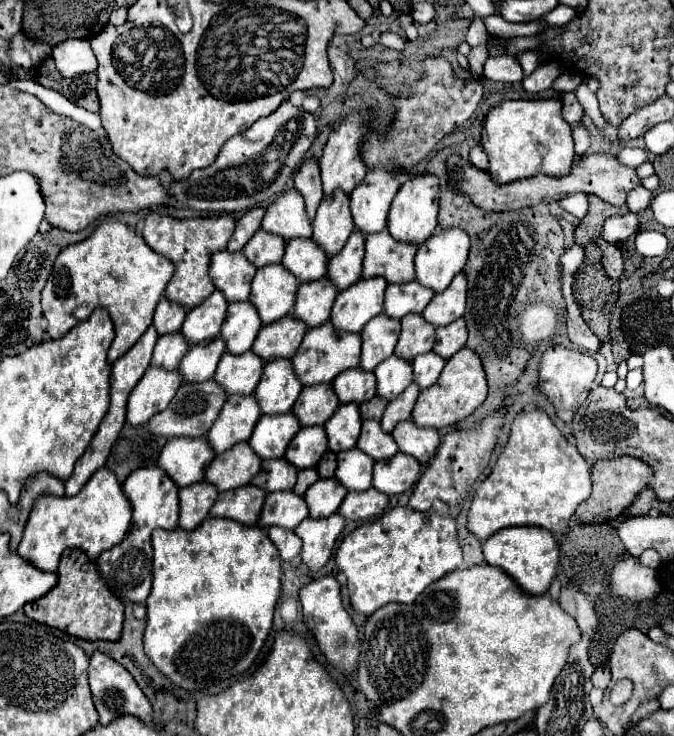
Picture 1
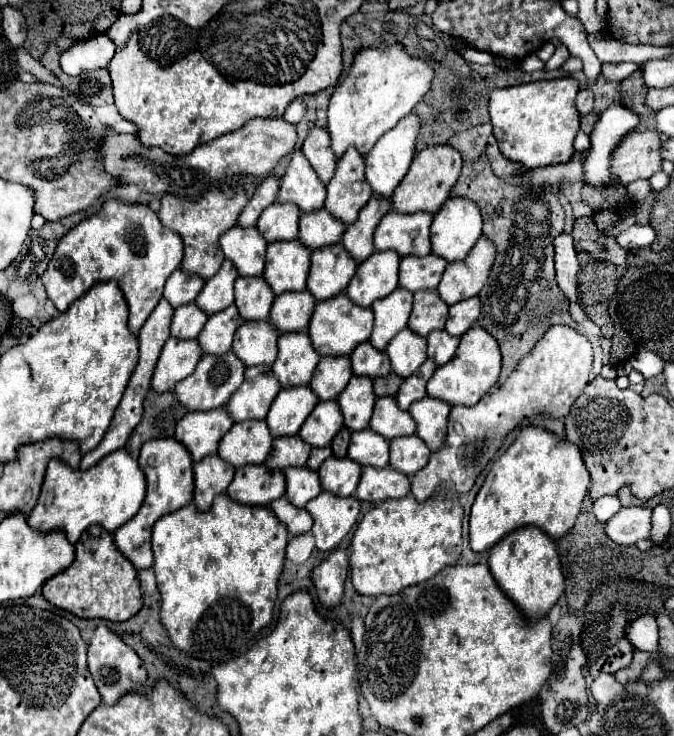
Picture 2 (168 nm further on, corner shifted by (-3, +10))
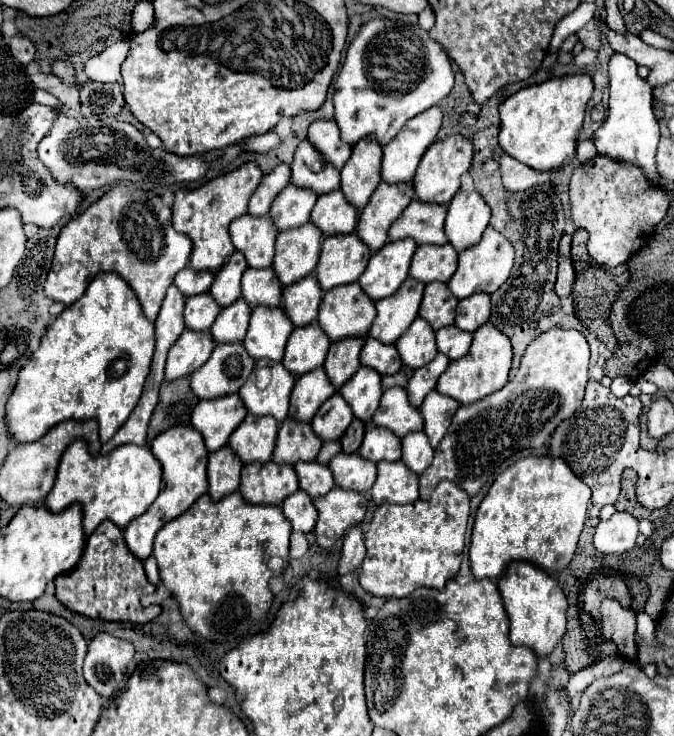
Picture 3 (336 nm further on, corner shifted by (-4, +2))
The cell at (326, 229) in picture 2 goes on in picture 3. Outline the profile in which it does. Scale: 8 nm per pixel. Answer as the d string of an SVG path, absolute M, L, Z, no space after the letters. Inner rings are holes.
M333 191L327 195L321 195L313 207L311 223L321 229L323 237L333 235L347 235L355 231L357 225L357 211L351 209L351 205L345 201L343 193Z

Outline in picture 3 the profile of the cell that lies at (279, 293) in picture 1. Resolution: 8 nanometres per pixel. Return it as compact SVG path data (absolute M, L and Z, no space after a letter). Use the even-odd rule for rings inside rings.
M307 223L301 229L289 229L277 235L273 271L281 285L293 285L313 273L321 251L321 233Z

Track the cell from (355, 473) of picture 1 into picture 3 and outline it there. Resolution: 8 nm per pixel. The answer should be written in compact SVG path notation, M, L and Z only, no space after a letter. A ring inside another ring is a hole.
M369 425L359 447L359 455L367 461L399 461L401 459L401 441L387 429L379 429L377 425Z

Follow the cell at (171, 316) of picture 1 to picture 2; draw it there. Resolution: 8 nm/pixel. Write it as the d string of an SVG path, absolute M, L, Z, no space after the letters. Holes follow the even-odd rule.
M176 269L164 287L164 297L170 301L170 305L176 309L180 305L188 305L192 303L198 293L204 287L204 279L198 275L188 275L182 269Z

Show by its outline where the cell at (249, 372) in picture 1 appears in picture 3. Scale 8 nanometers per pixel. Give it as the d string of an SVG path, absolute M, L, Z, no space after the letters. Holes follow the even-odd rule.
M253 309L247 335L243 339L245 351L255 359L271 359L281 361L285 343L291 335L293 327L287 317L283 317L283 309Z

